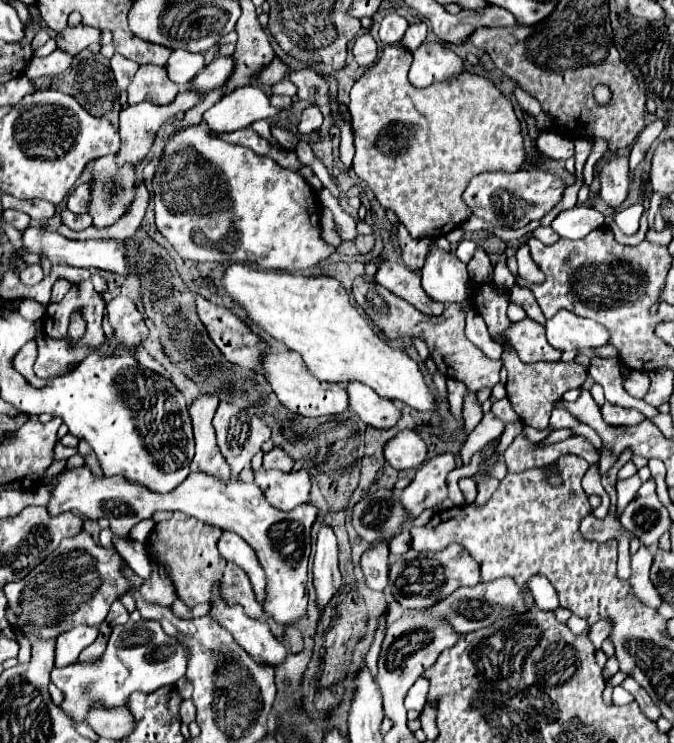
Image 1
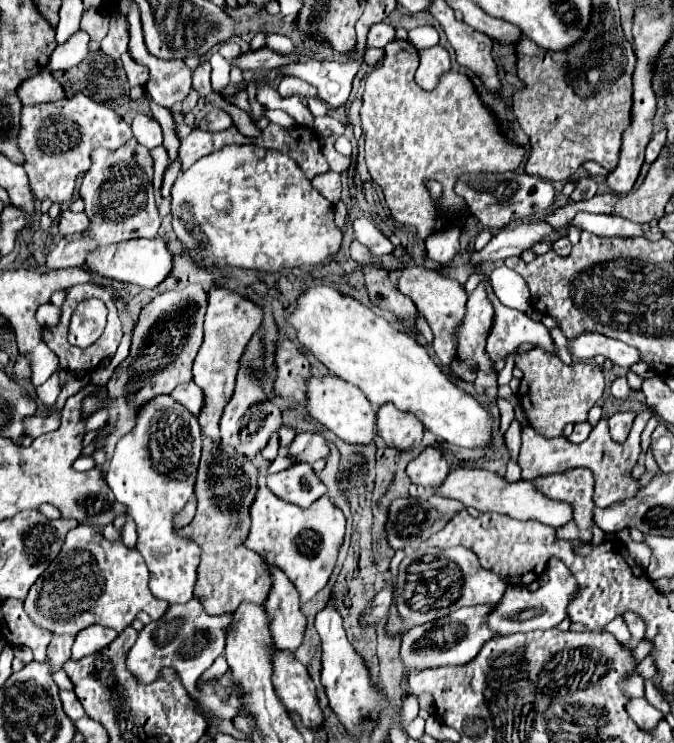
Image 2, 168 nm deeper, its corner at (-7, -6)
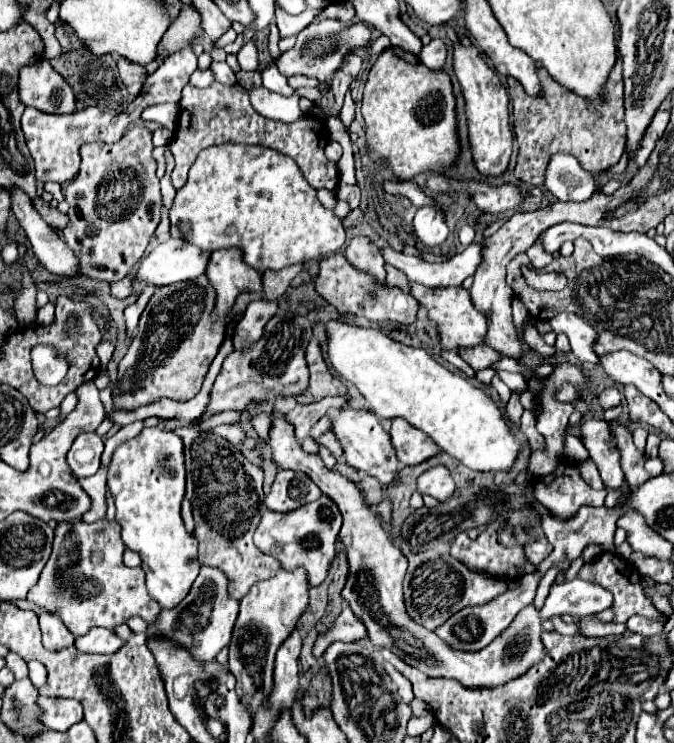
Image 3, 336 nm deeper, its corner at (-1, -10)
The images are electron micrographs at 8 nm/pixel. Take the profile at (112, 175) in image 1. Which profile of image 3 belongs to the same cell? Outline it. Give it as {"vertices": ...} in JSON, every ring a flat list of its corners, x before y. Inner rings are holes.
{"vertices":[[136,125,136,127,130,127,126,133,124,133,124,137,120,139,120,141,116,141,116,143,84,143,82,147,80,147,80,157,82,157,82,165,80,165,80,171,78,171,78,175,68,183,68,187,66,187,66,201,68,201,68,205,70,205,70,209,68,209,68,225,64,227,64,239,66,239,66,243,70,245,70,249,78,255,78,259,80,259,80,263,82,263,82,275,84,277,98,277,98,279,102,279,102,281,108,281,108,283,112,283,112,281,120,281,120,279,124,279,136,265,138,265,138,261,144,257,144,251,146,251,146,247,148,247,148,243,150,243,150,239,152,239,152,235,154,235,154,231,156,231,156,227,158,227,158,223,160,223,160,209,162,209,162,193,160,193,160,181,158,181,158,177,156,177,156,159,154,159,154,155,152,155,152,151,154,151,154,145,152,145,152,131,148,129,148,127,142,127,142,125]]}

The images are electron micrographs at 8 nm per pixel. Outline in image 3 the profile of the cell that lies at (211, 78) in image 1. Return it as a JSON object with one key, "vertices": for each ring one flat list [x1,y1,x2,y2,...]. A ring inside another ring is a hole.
{"vertices":[[338,19,314,21,298,33,296,45,290,51,282,53,280,59,276,59,274,63,278,65,280,73,286,77,292,77,292,75,316,77,324,85,324,83,332,81,334,73,344,65,344,57,348,53,354,53,356,49,362,49,370,43,370,35,372,35,370,27,366,23,362,23,360,19,354,19,350,23,342,23]]}

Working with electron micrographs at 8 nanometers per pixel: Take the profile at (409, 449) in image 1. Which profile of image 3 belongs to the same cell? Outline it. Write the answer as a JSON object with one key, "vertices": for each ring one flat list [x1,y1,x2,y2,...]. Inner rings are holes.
{"vertices":[[442,465,428,469,418,479,418,491,424,495,432,495,438,501,446,501,448,497,452,497,454,489,456,489,454,479,452,479,450,471]]}

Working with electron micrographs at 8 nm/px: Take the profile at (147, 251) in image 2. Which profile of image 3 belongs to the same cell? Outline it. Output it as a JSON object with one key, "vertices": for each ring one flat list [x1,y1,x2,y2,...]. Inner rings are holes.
{"vertices":[[168,239,156,245,148,257,142,257,136,277,158,287,172,285,204,275,208,261,210,251,198,249,184,239]]}

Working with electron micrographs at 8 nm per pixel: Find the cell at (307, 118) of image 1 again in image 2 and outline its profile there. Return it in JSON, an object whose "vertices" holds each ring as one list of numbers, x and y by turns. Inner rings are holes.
{"vertices":[[310,97,310,99,308,99,308,109,310,109,310,113,312,113,314,117,322,117,322,115,328,113,328,105,326,105,324,101,320,101,318,97]]}

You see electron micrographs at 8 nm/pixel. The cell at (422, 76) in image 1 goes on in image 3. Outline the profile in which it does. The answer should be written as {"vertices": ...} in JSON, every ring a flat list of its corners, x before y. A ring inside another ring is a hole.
{"vertices":[[432,39,428,45,424,45,420,53,420,61,428,69,442,69,446,63,446,43,442,39]]}

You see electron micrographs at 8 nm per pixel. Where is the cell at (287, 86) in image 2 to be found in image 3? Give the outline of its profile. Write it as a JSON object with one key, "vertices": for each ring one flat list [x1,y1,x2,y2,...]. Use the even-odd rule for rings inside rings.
{"vertices":[[302,75,290,77,290,79,288,79,288,83,290,83,290,87,292,87,292,89,300,89,300,87,318,87,318,85,320,85,316,79,302,77]]}

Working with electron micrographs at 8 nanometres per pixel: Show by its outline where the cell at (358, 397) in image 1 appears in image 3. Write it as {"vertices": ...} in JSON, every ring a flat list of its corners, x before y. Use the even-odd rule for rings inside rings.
{"vertices":[[392,419,390,437,402,465,418,465,440,453,440,447,426,433,404,419]]}

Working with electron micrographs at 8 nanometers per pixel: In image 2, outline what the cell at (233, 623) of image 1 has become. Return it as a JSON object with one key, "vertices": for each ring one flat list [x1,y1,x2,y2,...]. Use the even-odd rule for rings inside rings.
{"vertices":[[272,651,272,683,288,711,296,711,306,727,318,727,322,723,322,711,318,707,316,687,306,667,290,651]]}

